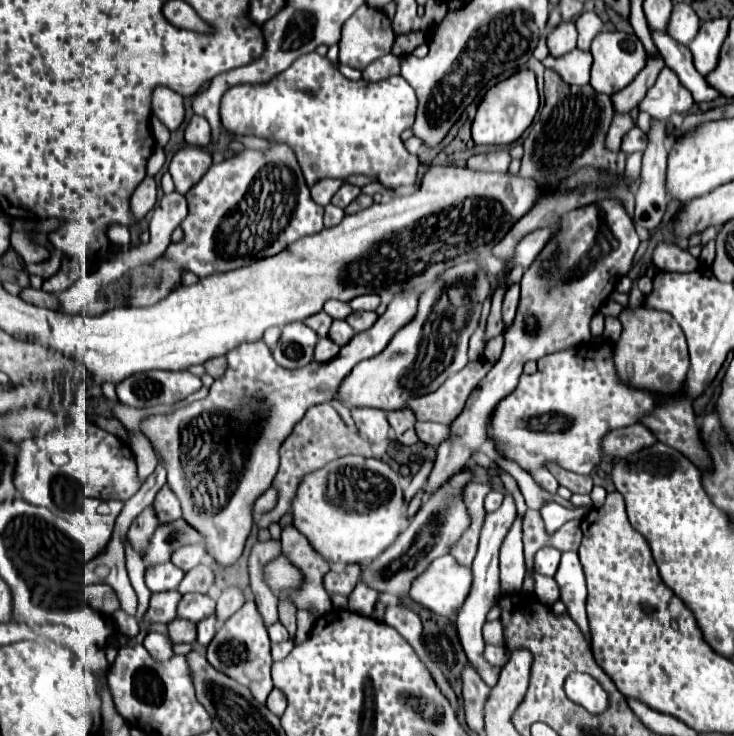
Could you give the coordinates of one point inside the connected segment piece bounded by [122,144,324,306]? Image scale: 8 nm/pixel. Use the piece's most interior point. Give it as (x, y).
(250, 206)

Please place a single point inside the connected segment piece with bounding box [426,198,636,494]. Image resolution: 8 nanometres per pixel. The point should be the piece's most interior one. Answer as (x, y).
(593, 246)

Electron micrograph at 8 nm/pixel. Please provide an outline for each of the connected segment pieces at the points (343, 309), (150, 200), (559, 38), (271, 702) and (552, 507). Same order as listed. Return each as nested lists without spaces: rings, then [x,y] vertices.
[[[328,300],[324,304],[324,312],[328,312],[332,318],[344,320],[352,312],[352,308],[350,308],[350,304],[344,304],[344,302],[338,302],[338,300]]]
[[[144,178],[130,198],[130,212],[134,220],[138,222],[140,218],[144,218],[154,204],[156,204],[156,182],[154,178]]]
[[[562,22],[546,34],[548,50],[554,58],[560,58],[576,48],[576,26],[574,22]]]
[[[274,688],[274,690],[270,692],[268,700],[266,700],[266,706],[268,706],[276,716],[282,716],[284,710],[286,710],[286,698],[284,698],[284,694]]]
[[[554,500],[544,502],[540,514],[542,514],[542,520],[544,520],[544,526],[546,526],[548,534],[554,534],[562,524],[571,520],[571,510],[556,504]]]

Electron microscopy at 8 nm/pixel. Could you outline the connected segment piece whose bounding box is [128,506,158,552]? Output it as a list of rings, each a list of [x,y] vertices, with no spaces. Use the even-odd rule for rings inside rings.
[[[148,506],[146,510],[140,512],[140,516],[132,522],[132,526],[128,530],[128,540],[134,546],[134,550],[138,550],[138,552],[144,550],[144,546],[148,544],[148,538],[156,530],[156,526],[158,526],[158,518],[156,518],[152,506]]]

